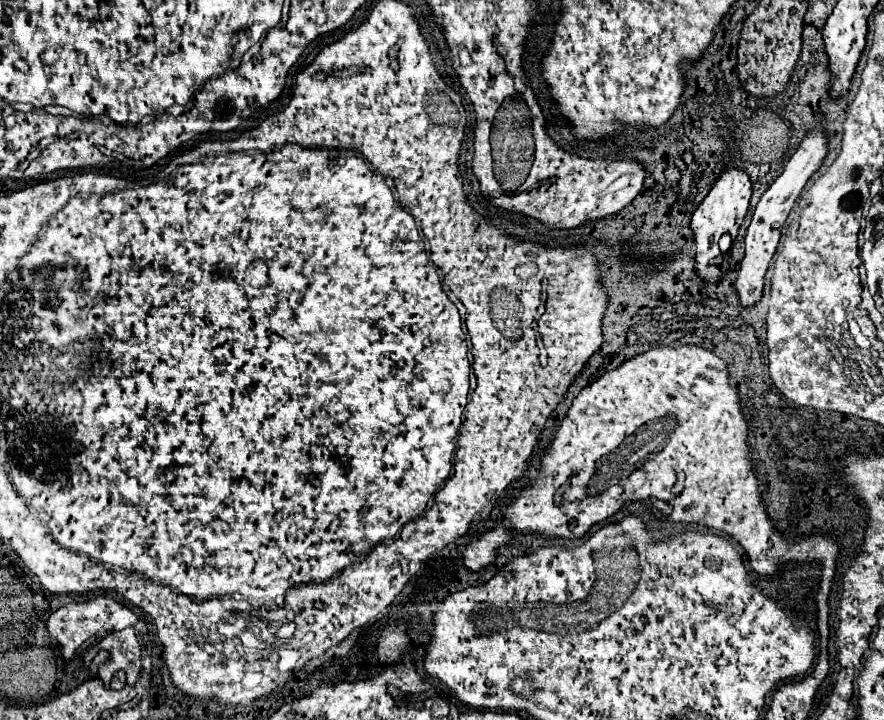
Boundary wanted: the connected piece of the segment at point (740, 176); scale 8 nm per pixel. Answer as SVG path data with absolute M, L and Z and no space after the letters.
M720 163L720 175L716 177L712 189L708 191L704 201L696 207L694 217L692 217L694 241L696 241L696 251L698 251L696 253L696 269L698 269L698 275L706 283L714 283L714 281L718 281L726 273L726 269L728 269L726 263L720 263L720 267L714 267L716 263L712 263L712 261L716 261L722 255L722 251L718 247L718 239L726 231L732 237L736 237L738 227L742 225L742 221L746 217L750 197L752 197L752 181L750 181L748 173L744 169L740 169L740 167L732 167L732 165Z

